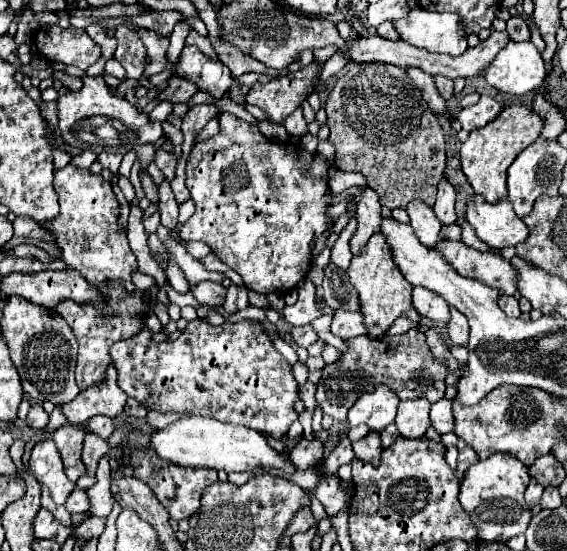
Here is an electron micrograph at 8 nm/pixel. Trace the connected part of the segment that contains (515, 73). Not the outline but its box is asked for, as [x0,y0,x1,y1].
[484,42,548,96]

